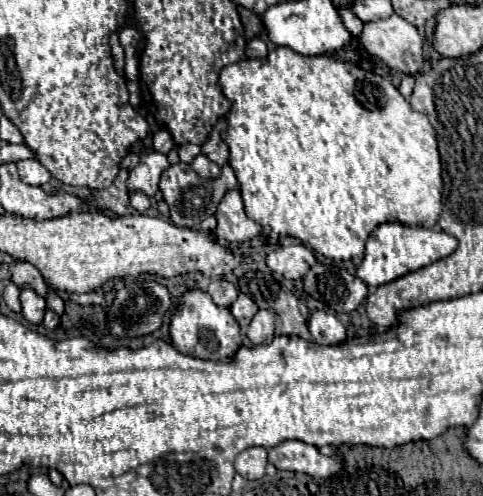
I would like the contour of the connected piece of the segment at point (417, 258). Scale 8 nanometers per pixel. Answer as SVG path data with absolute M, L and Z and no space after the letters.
M389 222L377 226L369 240L367 240L367 250L361 266L357 268L357 276L367 284L367 286L381 286L387 282L393 282L409 272L415 272L419 268L425 268L457 250L459 242L451 234L439 230L439 228L423 228L423 226L405 226L401 222Z

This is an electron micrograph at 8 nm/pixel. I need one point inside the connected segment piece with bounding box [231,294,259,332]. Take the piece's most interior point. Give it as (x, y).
(244, 309)

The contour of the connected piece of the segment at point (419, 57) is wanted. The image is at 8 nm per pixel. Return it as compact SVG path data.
M393 14L391 18L385 18L385 20L367 22L359 40L361 40L361 44L365 46L365 50L371 56L379 58L383 64L387 64L395 72L403 72L407 76L415 76L415 74L419 74L423 70L423 64L425 64L423 38L421 38L419 30L413 24L409 24L407 20L403 20L397 14Z

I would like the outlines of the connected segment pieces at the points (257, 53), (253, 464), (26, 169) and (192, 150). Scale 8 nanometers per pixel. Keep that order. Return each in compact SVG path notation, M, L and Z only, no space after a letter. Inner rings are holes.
M253 38L253 40L249 40L249 42L247 42L245 52L247 52L247 56L249 56L249 58L265 58L265 56L269 54L269 48L267 48L267 44L265 44L263 40Z
M247 448L235 460L235 470L247 480L257 480L265 476L267 450L265 448Z
M21 160L17 164L17 172L19 172L21 180L25 184L31 184L31 186L43 186L51 178L49 170L41 162L37 162L37 160Z
M181 144L181 146L179 146L179 158L181 158L181 162L185 162L185 164L189 164L199 152L201 152L201 148L199 148L197 144Z

